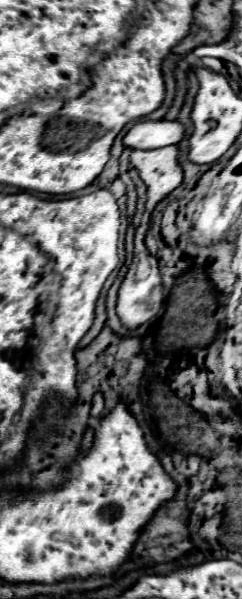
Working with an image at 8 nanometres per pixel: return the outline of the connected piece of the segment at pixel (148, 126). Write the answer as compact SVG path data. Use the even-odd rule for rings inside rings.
M138 121L124 137L128 149L160 149L178 145L184 139L184 125L178 121Z

